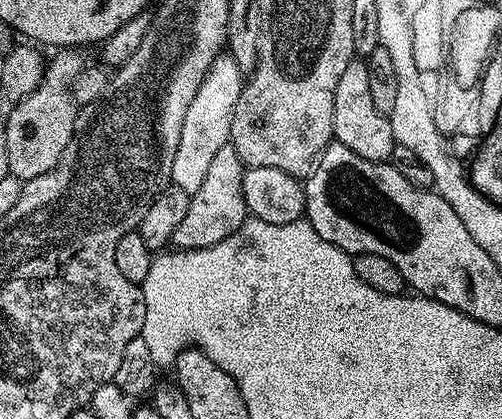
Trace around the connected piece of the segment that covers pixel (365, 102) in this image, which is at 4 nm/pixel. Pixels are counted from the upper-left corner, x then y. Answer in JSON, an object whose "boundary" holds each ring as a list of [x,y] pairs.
{"boundary":[[[362,59],[351,60],[337,82],[337,98],[333,98],[333,130],[334,143],[349,146],[353,154],[361,154],[361,158],[369,158],[369,162],[390,161],[396,145],[393,126],[384,112],[373,106],[369,70]]]}

